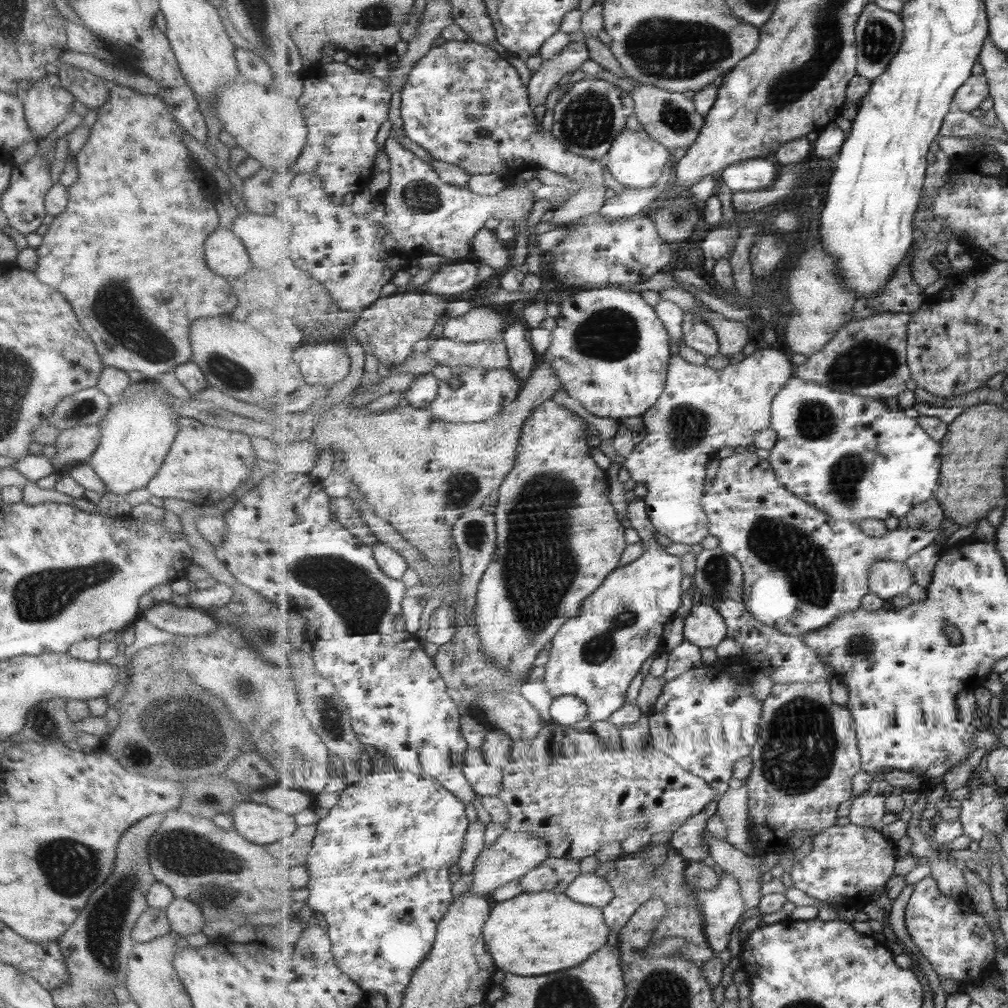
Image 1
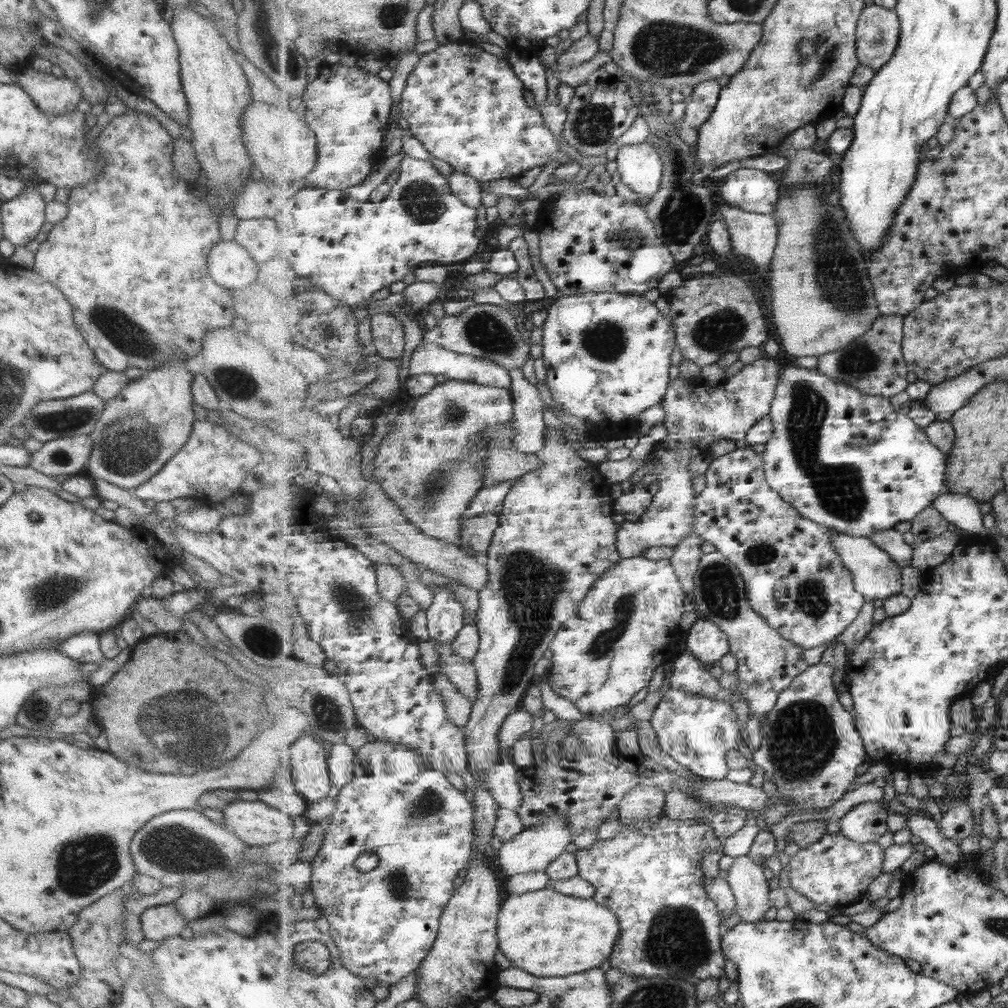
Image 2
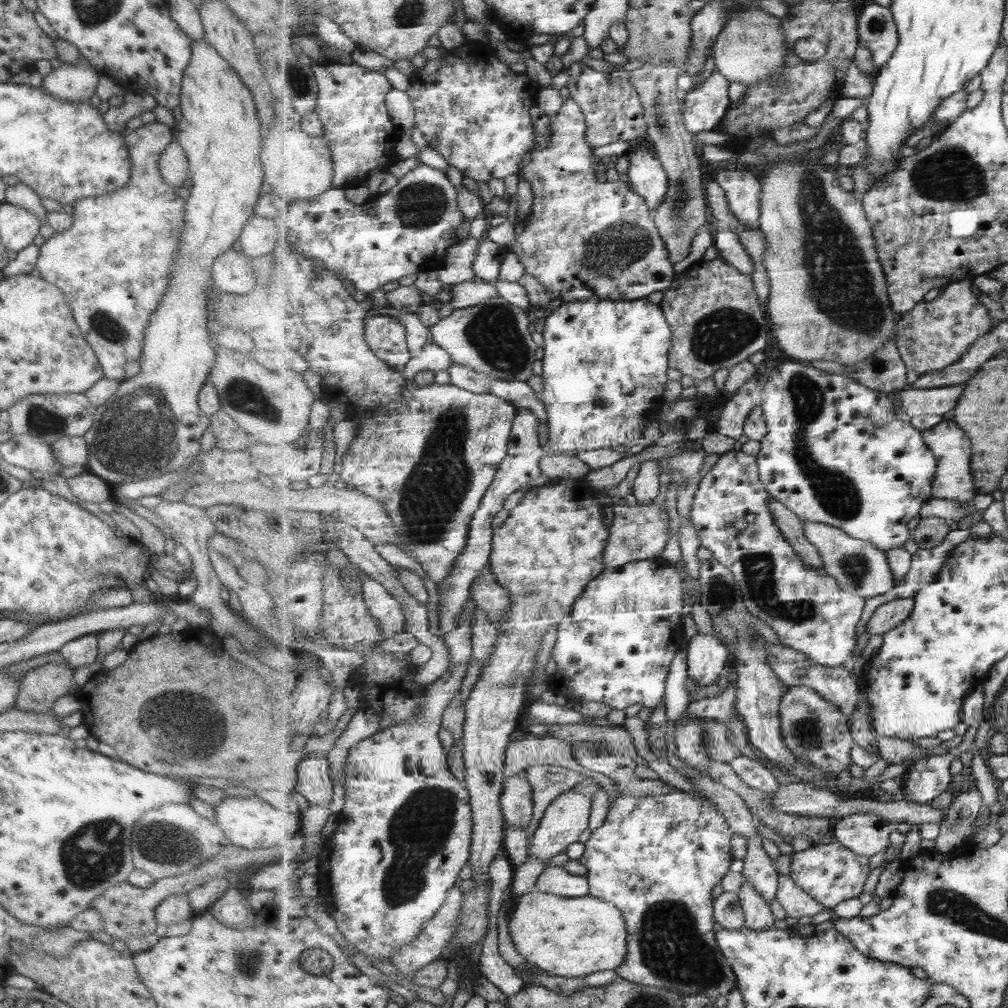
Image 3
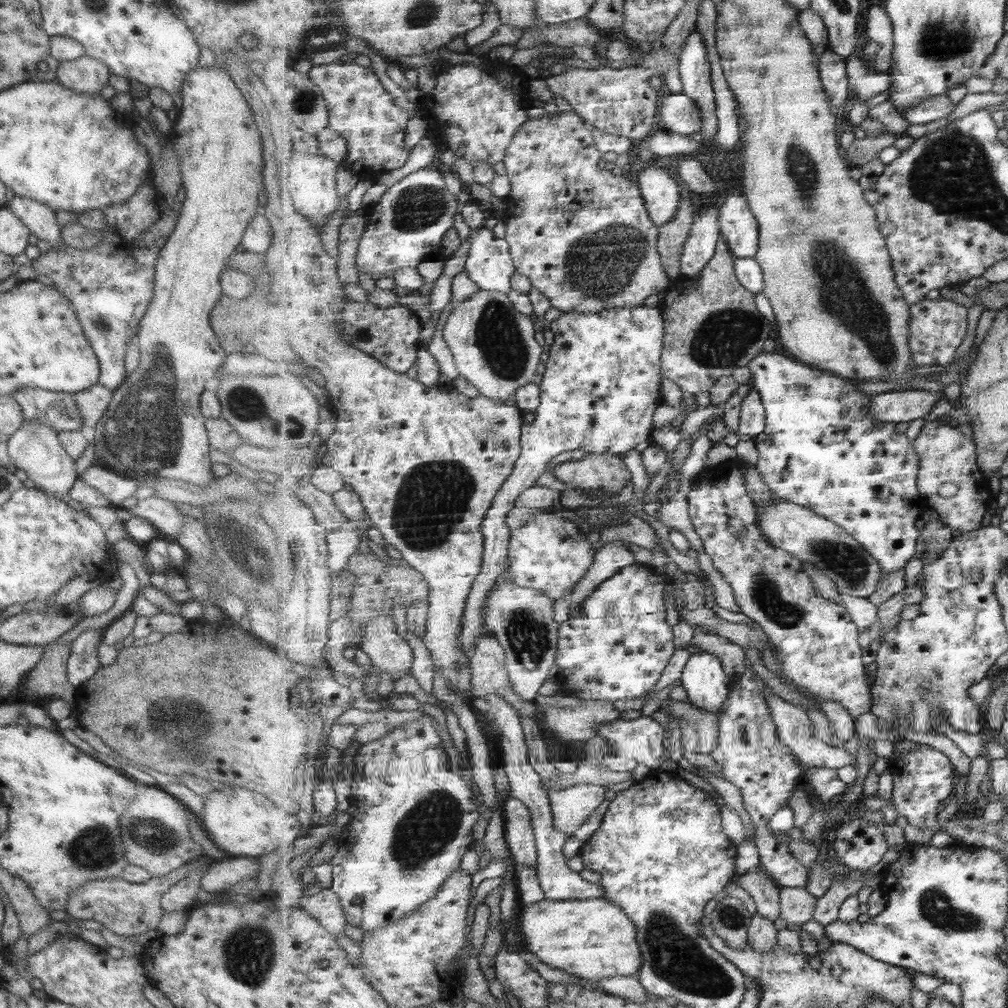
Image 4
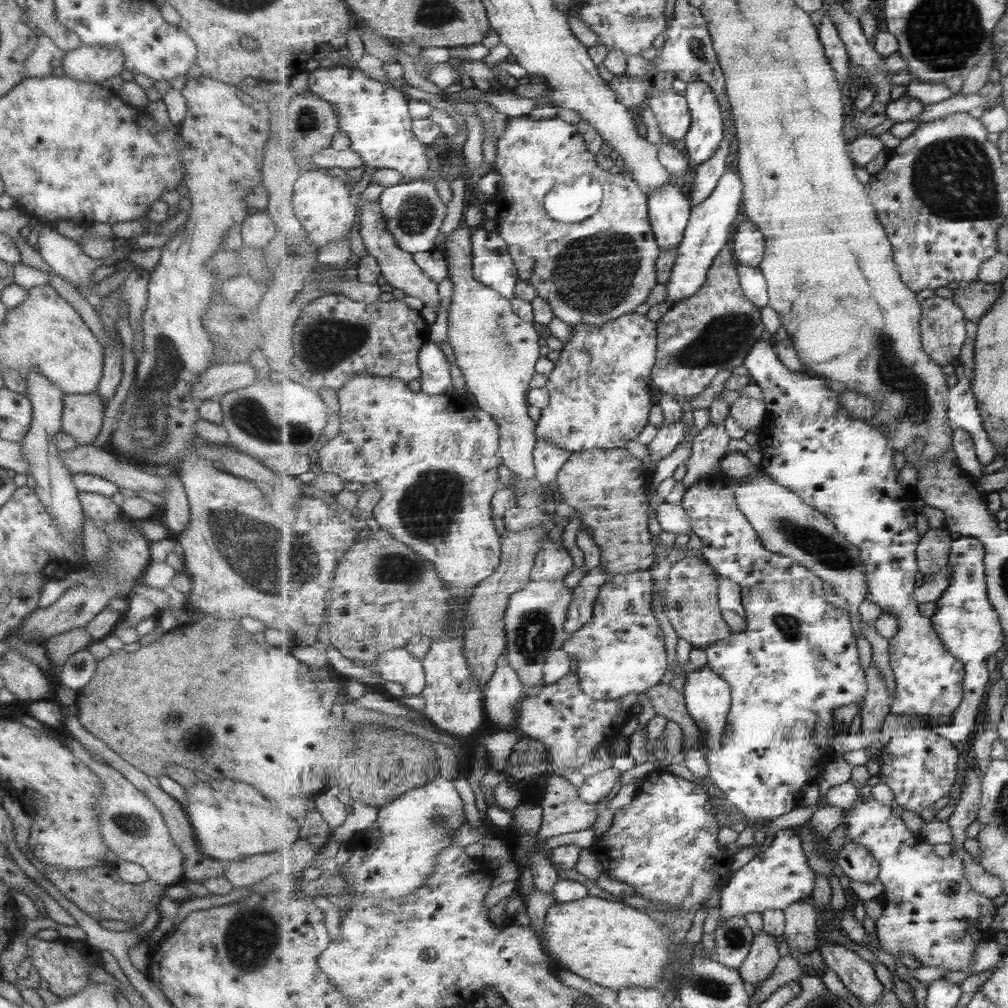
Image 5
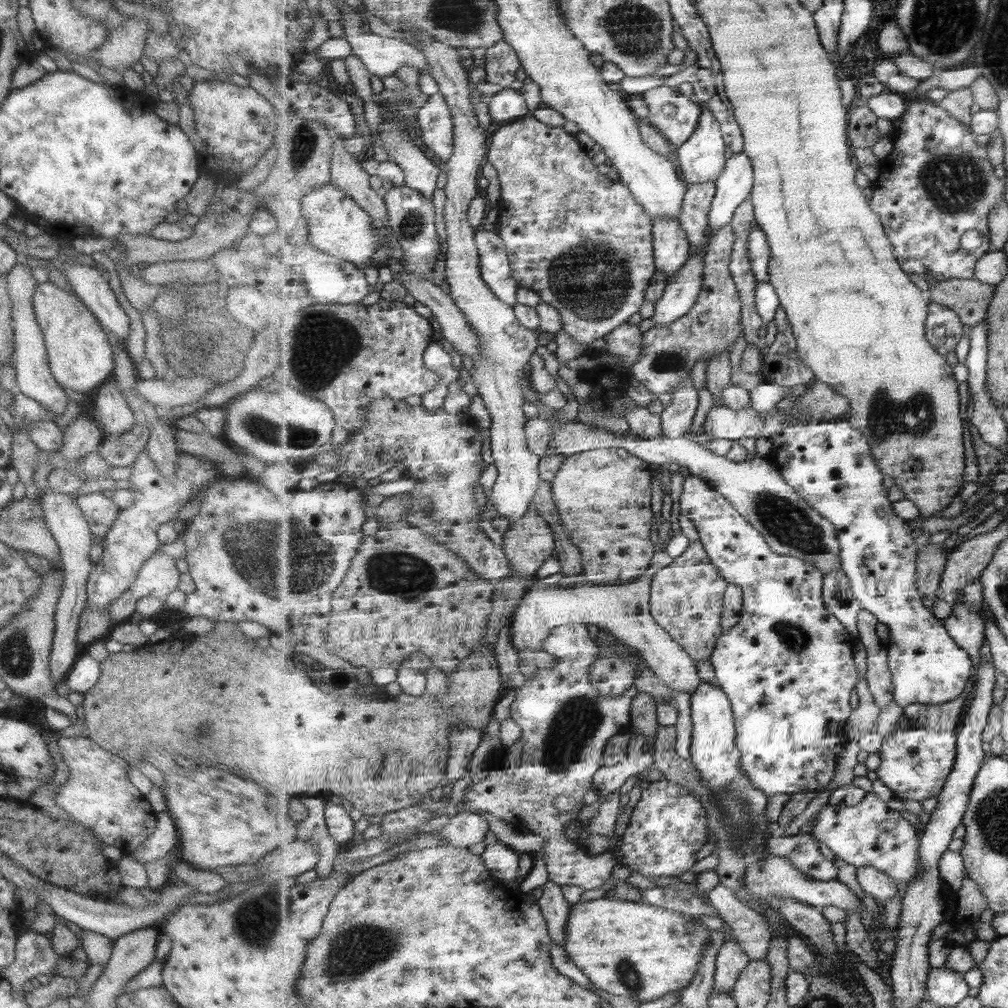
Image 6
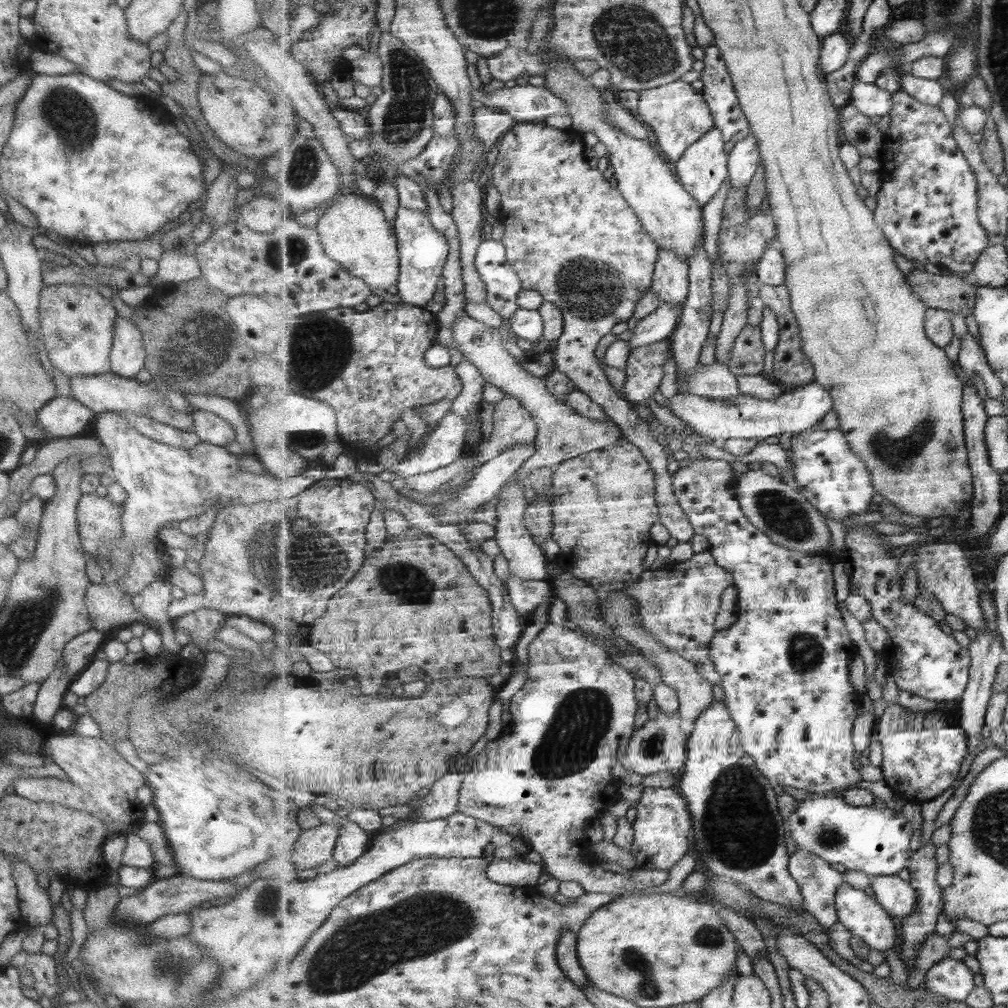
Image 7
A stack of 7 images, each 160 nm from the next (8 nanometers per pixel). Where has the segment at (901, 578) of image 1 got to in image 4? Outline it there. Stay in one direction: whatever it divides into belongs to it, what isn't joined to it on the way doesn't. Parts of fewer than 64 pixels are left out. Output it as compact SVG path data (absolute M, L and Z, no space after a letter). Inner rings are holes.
M778 496L771 506L758 507L758 510L761 514L760 527L765 538L775 548L786 550L799 560L817 566L835 582L841 595L869 598L878 589L884 574L882 564L836 522Z

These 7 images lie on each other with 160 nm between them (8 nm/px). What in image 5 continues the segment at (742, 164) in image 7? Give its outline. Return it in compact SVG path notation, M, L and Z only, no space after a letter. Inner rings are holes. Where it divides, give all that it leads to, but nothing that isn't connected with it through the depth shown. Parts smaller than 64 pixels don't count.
M736 164L720 178L715 190L699 206L692 208L689 224L678 246L678 257L670 283L667 285L665 302L671 307L676 302L696 293L707 282L710 268L719 253L730 241L733 226L742 217L744 184Z

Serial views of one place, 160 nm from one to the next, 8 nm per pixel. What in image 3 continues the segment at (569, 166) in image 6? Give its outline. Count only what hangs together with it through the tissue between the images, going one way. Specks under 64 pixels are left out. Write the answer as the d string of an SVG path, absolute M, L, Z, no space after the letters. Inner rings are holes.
M571 96L564 102L563 108L557 118L550 119L550 139L542 139L538 141L538 145L526 158L521 177L531 184L533 190L533 203L530 208L530 214L525 221L523 233L521 233L514 242L511 250L517 253L519 260L526 266L526 272L532 274L535 278L539 279L542 285L545 285L547 292L552 298L559 298L562 302L571 302L578 300L591 300L591 299L611 299L612 301L634 301L637 299L646 299L649 294L653 292L666 291L673 281L676 279L677 274L674 270L674 264L670 259L669 249L666 247L666 242L662 239L660 230L655 222L655 212L648 206L646 198L643 195L637 194L628 184L623 185L622 182L597 182L597 176L593 172L593 164L598 162L598 157L593 156L593 147L587 144L586 141L586 115L582 111L582 106Z

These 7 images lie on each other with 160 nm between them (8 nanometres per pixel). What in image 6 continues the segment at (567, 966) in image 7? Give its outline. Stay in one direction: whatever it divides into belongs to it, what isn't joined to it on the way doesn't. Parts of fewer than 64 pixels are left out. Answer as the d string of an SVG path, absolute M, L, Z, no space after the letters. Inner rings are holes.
M548 880L542 885L544 891L540 899L543 917L547 920L552 942L565 948L567 922L571 916L571 904L566 900L562 887Z

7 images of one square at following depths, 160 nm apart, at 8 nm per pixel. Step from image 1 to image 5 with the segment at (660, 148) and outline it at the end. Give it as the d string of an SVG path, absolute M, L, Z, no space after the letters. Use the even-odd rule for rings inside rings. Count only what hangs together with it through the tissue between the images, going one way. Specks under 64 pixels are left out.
M668 184L649 194L650 221L662 252L677 249L692 214L687 189Z

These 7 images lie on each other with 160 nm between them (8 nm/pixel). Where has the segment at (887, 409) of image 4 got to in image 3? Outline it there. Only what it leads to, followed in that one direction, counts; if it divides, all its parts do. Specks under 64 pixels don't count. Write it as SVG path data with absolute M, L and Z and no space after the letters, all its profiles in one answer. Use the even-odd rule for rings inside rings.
M967 382L943 388L912 388L909 386L891 395L897 413L909 417L940 415L955 411L963 397Z

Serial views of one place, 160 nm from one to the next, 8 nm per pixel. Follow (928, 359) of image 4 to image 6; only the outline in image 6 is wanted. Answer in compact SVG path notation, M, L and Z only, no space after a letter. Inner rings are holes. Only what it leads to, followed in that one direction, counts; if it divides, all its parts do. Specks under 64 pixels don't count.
M931 302L928 309L926 337L939 354L945 357L955 352L959 340L968 332L968 328L958 313L943 303Z

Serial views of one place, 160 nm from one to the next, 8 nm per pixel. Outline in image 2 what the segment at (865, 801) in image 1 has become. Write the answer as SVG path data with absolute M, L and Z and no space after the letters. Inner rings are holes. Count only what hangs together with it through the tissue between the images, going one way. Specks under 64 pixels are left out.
M884 800L862 802L843 815L840 830L847 838L857 842L875 842L887 829L891 813Z

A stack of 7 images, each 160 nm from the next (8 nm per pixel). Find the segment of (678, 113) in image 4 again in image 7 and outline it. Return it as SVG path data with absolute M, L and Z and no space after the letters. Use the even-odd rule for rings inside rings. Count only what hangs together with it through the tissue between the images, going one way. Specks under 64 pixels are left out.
M675 81L668 85L658 86L649 90L642 90L640 105L635 113L645 124L652 128L654 144L660 152L673 164L686 153L711 127L715 121L701 92L693 90L691 83Z

